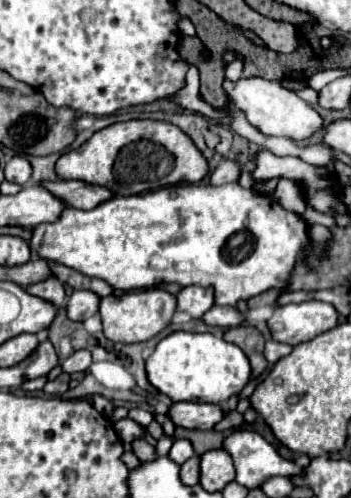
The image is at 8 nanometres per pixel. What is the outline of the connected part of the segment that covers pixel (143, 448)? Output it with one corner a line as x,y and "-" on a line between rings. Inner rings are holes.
133,439
131,447
133,447
133,453
135,453
141,461
153,461
153,459
155,459
155,449
153,449
153,445
149,445
145,439

